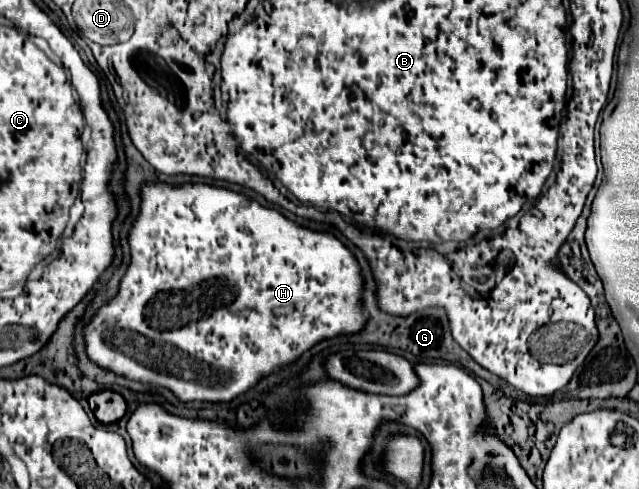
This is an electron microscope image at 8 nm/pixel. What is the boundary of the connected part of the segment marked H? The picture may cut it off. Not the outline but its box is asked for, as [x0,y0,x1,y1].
[84,182,368,404]

